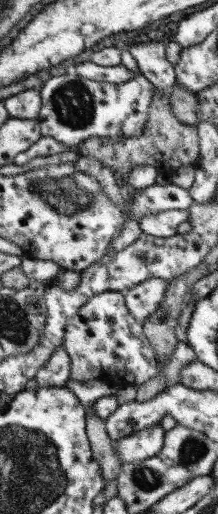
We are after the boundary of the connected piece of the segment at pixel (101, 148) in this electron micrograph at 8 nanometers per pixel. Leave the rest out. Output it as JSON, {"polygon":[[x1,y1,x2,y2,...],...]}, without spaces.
{"polygon":[[153,87,152,99,141,134,135,138,124,136,118,140,91,138,78,145,79,156,92,156,114,173,131,172,136,166,152,166,158,170,165,166,178,170,180,167,192,166,199,152,197,129,195,126,180,123,170,108,169,93]]}

